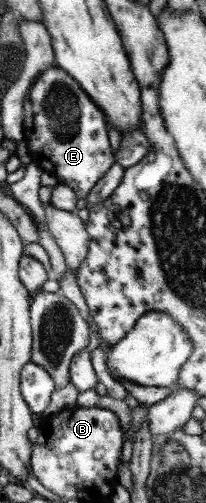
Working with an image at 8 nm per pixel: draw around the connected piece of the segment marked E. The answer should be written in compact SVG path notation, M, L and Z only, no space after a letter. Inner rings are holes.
M59 66L43 71L32 83L29 94L25 97L24 116L25 140L31 162L72 187L80 199L84 199L92 191L92 187L108 173L108 169L117 163L108 139L106 112L85 93L78 81Z

